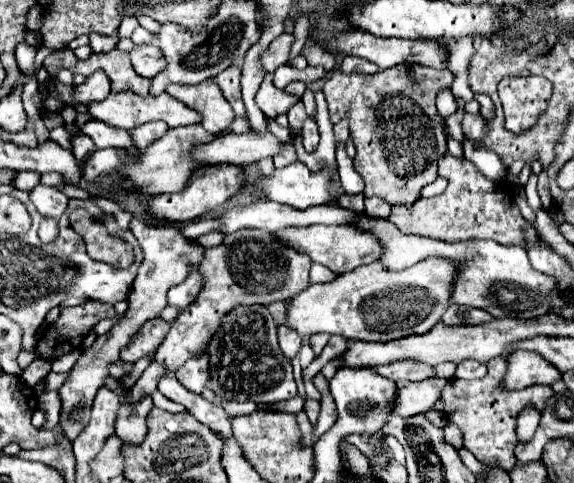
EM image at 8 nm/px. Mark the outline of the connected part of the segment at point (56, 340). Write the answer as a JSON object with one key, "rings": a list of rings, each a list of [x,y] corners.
{"rings":[[[87,300],[87,304],[61,308],[59,318],[47,326],[47,344],[39,344],[33,352],[23,350],[17,358],[19,366],[25,370],[33,360],[57,360],[67,352],[79,350],[85,336],[103,318],[115,318],[115,308],[99,300]]]}

